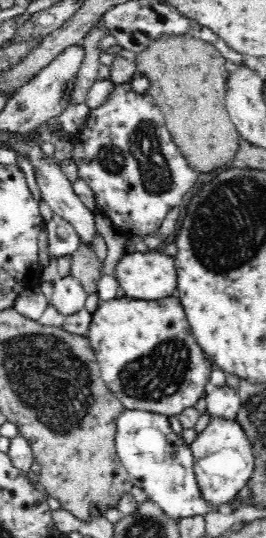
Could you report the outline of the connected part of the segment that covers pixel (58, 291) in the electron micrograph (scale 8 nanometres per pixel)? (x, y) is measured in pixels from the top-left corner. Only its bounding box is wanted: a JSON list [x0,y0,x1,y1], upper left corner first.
[51,276,89,316]

